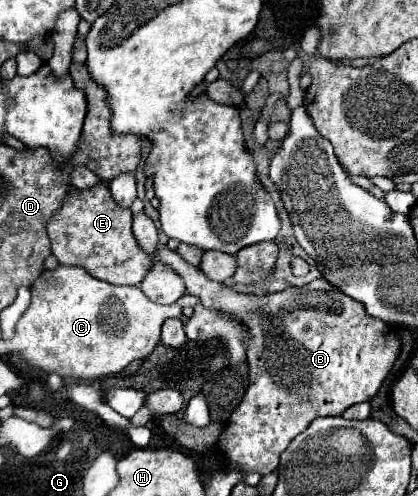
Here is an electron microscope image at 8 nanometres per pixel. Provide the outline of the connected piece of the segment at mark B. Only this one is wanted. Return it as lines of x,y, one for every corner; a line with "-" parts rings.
167,247
157,249
157,259
173,267
183,277
187,293
199,297
203,307
227,313
233,319
243,321
249,331
251,339
245,341
249,387
243,395
243,401
227,421
225,431
221,433
217,443
217,449
227,457
227,461
237,463
241,471
257,471
261,475
271,473
279,465
279,455
299,433
309,427
313,419
339,415
355,403
369,401
381,387
399,355
401,343
397,329
379,319
369,319
367,315
363,315
363,307
359,307
359,303
347,299
347,295
331,287
331,283
327,283
323,277
303,287
289,287
259,299
255,295
239,293
225,283
207,279
203,271
199,271
199,267
191,267

